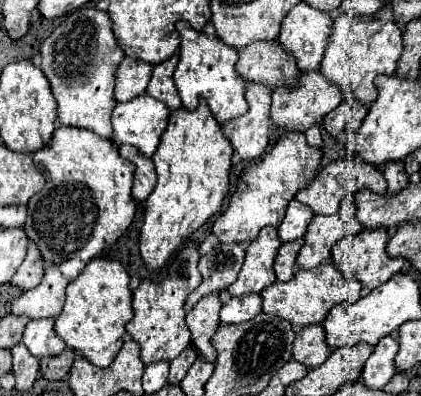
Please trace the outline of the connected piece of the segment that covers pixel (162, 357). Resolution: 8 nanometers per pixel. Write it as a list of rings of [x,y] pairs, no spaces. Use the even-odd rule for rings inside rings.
[[[187,243],[171,259],[167,275],[161,279],[145,279],[133,293],[133,319],[125,325],[127,333],[141,347],[141,361],[145,365],[157,361],[171,361],[191,345],[191,333],[185,325],[185,299],[199,285],[201,273],[197,271],[199,249]]]

